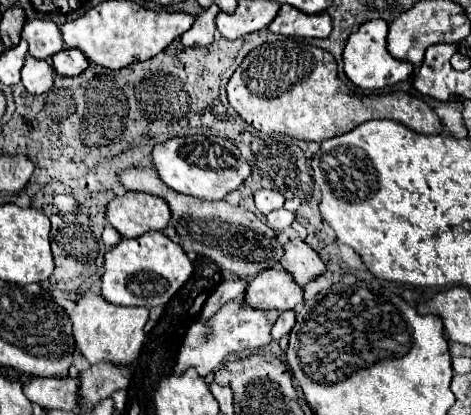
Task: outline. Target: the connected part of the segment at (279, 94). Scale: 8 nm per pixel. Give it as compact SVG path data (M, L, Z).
M294 38L254 48L236 68L226 90L232 108L256 130L264 134L280 132L306 142L322 142L342 136L368 120L394 120L418 134L442 134L444 130L436 112L424 100L406 92L352 96L338 78L338 66L332 54Z

